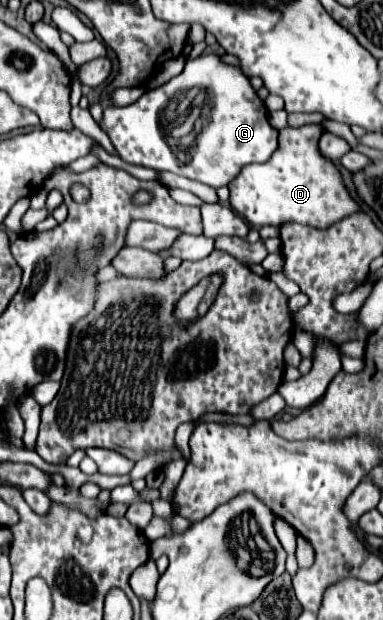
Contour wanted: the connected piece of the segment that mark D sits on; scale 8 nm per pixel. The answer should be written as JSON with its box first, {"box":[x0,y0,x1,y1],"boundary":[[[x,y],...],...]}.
{"box":[228,124,360,228],"boundary":[[[320,124],[284,128],[278,138],[274,156],[264,164],[248,164],[228,184],[232,208],[252,226],[282,226],[286,222],[326,228],[338,218],[358,212],[360,206],[346,192],[340,172],[318,152],[318,138],[324,128]]]}

